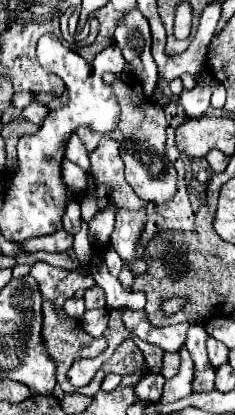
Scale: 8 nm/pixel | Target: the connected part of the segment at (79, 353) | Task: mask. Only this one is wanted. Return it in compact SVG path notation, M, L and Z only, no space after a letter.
M44 302L42 304L42 312L44 312L44 322L42 322L42 338L44 338L44 346L50 354L50 358L54 360L56 364L56 378L58 378L58 384L62 386L64 392L76 392L78 388L68 384L68 378L66 378L66 372L70 370L72 362L80 360L80 358L92 358L92 356L98 356L104 348L106 348L106 342L104 338L92 338L88 336L86 332L82 332L80 328L80 322L68 318L62 310L56 310L52 306L52 302Z

